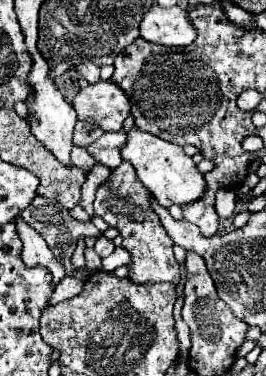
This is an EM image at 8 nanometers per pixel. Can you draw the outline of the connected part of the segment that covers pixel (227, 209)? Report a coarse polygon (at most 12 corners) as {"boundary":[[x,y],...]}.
{"boundary":[[219,191],[215,211],[219,219],[235,213],[235,193]]}

